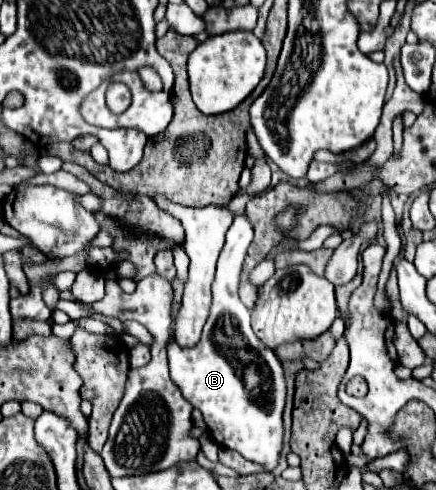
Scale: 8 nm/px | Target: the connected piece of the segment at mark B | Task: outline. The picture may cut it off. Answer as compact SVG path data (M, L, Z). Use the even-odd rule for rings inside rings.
M245 214L235 216L235 220L227 232L227 240L225 240L225 246L221 250L219 262L217 262L217 274L215 274L215 282L213 282L213 302L211 302L209 318L203 326L203 336L195 348L179 348L175 344L167 344L167 356L169 356L171 378L181 388L185 400L189 400L193 404L193 408L201 410L211 438L219 446L231 448L231 450L239 452L243 458L247 458L255 464L261 464L265 468L265 472L273 472L277 462L279 462L281 448L283 448L283 408L285 408L285 392L287 390L285 390L285 378L283 378L281 362L277 360L273 350L269 350L253 334L251 324L249 324L249 310L245 308L245 304L239 300L239 294L237 294L241 264L243 264L243 258L245 258L245 252L247 252L251 240L253 240L253 226L251 226L249 218ZM227 356L251 356L253 364L257 364L257 372L265 372L263 388L259 392L247 390L247 386L243 382L241 364L231 362Z

